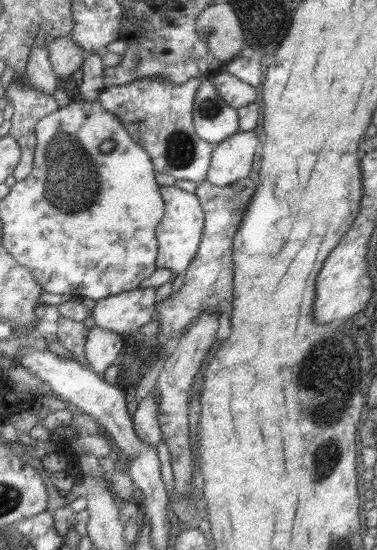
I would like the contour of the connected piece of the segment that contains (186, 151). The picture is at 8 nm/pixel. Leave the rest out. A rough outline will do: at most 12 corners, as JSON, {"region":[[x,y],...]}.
{"region":[[202,77],[103,87],[97,100],[155,172],[206,180],[194,132]]}

